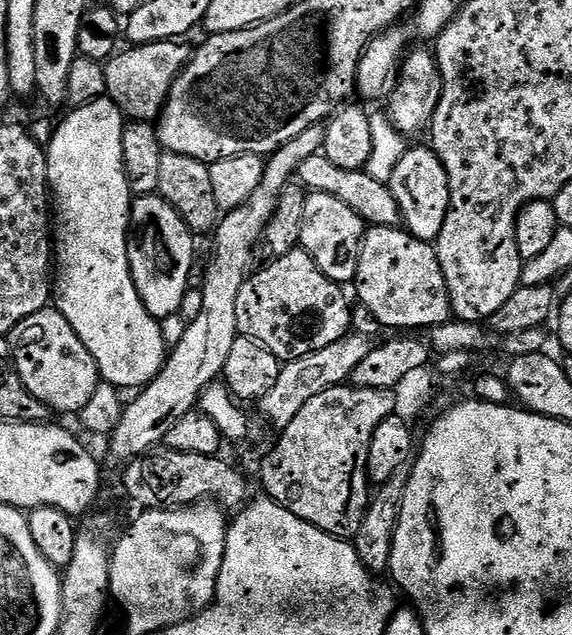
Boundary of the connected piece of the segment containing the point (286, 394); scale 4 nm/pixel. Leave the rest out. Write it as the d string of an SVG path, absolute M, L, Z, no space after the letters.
M349 333L344 338L334 341L334 345L326 345L326 349L318 349L314 353L306 353L306 357L287 360L281 366L278 373L278 381L258 400L260 411L276 426L276 429L282 429L298 417L298 409L310 401L310 397L318 397L331 387L339 387L347 384L351 380L354 369L358 369L358 364L367 351L372 350L374 346L371 338Z

